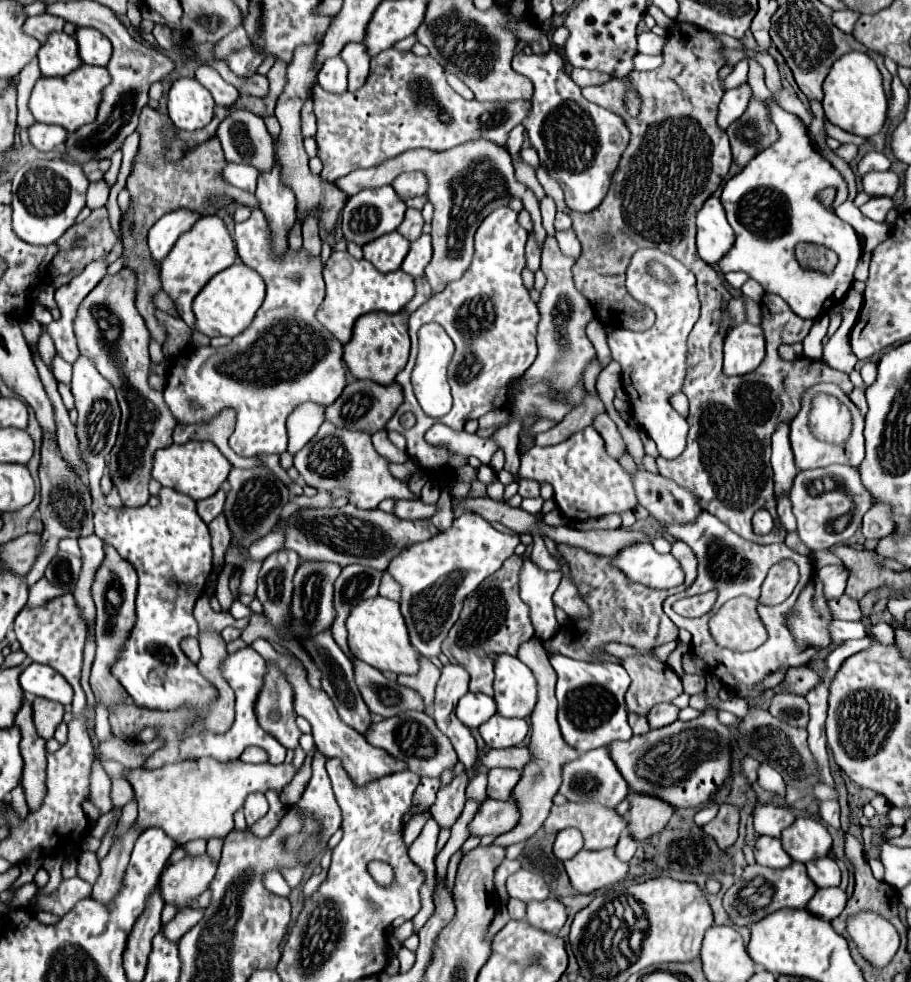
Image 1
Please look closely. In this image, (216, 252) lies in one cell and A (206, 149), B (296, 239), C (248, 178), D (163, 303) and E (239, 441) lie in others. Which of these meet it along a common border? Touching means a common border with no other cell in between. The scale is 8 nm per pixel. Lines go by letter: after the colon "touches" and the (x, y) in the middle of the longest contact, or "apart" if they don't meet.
A: touches (159, 277)
B: apart
C: apart
D: touches (173, 301)
E: touches (235, 248)

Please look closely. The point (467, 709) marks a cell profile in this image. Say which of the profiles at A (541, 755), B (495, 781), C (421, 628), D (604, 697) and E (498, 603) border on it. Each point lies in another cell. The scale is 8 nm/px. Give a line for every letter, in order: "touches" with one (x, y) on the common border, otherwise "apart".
A: apart
B: apart
C: apart
D: apart
E: touches (481, 692)

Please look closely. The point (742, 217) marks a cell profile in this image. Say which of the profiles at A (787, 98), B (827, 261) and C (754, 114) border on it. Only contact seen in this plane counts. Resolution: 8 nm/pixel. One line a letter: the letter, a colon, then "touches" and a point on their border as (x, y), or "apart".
A: touches (790, 113)
B: touches (820, 245)
C: touches (764, 148)

